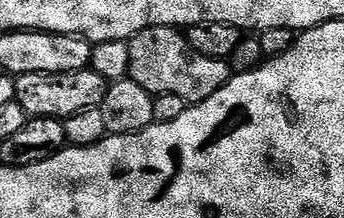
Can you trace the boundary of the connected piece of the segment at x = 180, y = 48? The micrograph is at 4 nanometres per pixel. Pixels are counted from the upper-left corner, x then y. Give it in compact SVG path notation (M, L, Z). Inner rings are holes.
M168 26L145 28L128 43L132 57L129 79L140 82L140 86L144 86L144 90L151 92L154 97L176 94L184 98L187 105L199 104L212 98L212 94L216 94L216 90L227 84L232 75L229 60L208 58L208 54L192 50L192 46L186 40L185 31L176 28Z

